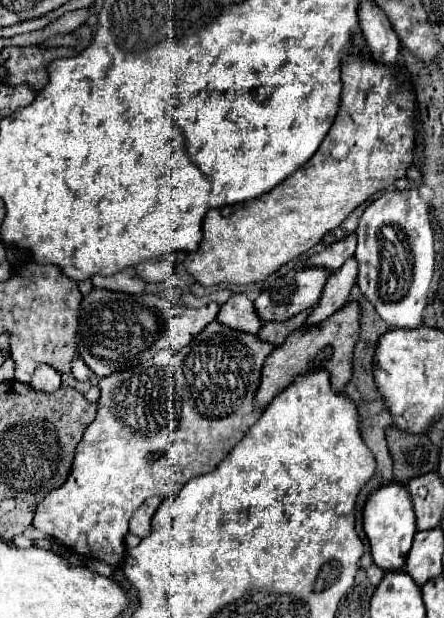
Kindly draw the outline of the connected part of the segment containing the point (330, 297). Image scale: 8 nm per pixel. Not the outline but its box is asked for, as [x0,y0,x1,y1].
[307,258,357,324]

